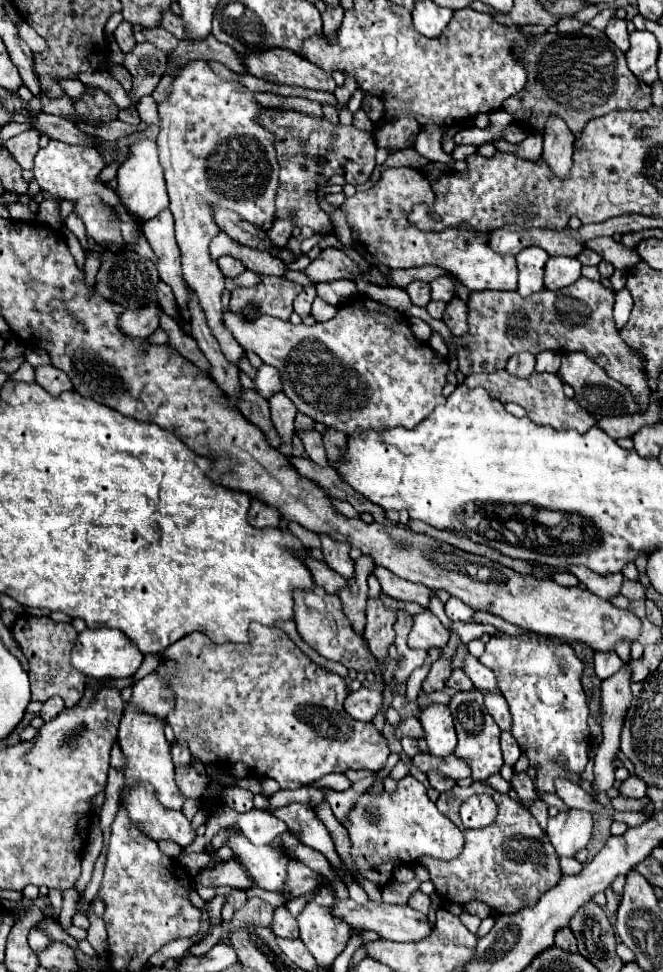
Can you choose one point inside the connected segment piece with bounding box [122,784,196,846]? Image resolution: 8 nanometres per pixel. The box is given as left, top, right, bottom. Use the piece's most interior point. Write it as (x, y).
(158, 823)

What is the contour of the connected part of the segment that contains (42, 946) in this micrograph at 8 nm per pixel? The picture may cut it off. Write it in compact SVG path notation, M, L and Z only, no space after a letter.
M36 924L28 934L28 944L34 952L42 952L52 944L52 940L46 936L46 932L40 928L40 924Z

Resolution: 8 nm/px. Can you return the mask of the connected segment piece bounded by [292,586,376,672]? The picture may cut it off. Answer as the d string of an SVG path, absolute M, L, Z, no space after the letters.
M314 586L310 590L294 590L292 596L294 596L294 622L298 634L310 648L314 648L320 656L340 662L356 672L372 672L376 668L376 662L372 662L364 638L352 630L350 622L342 612L340 598L336 594L328 594L320 586Z

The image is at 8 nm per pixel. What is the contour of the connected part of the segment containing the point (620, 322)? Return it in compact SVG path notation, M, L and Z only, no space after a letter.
M622 288L620 292L616 292L616 304L614 304L613 310L616 330L620 330L628 322L630 310L632 310L632 296L630 296L630 292L626 288Z

